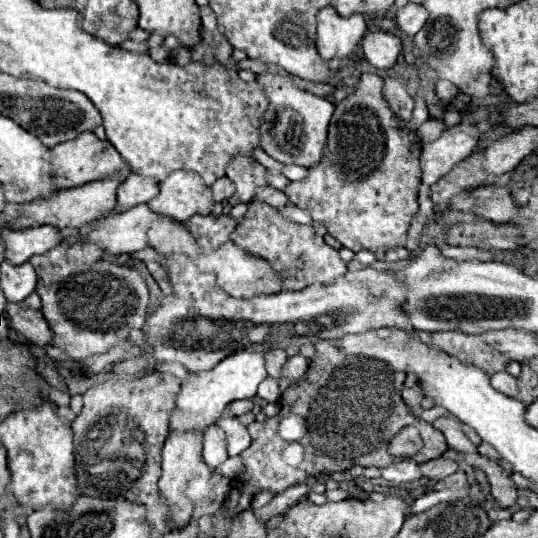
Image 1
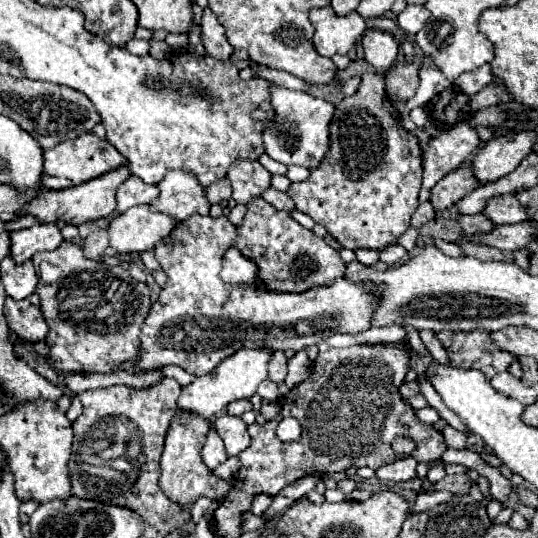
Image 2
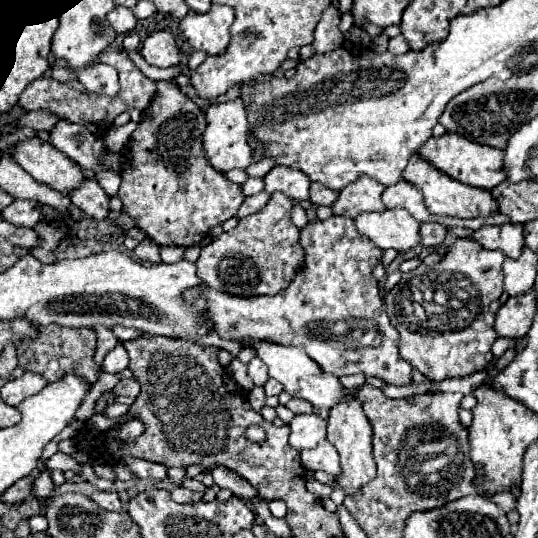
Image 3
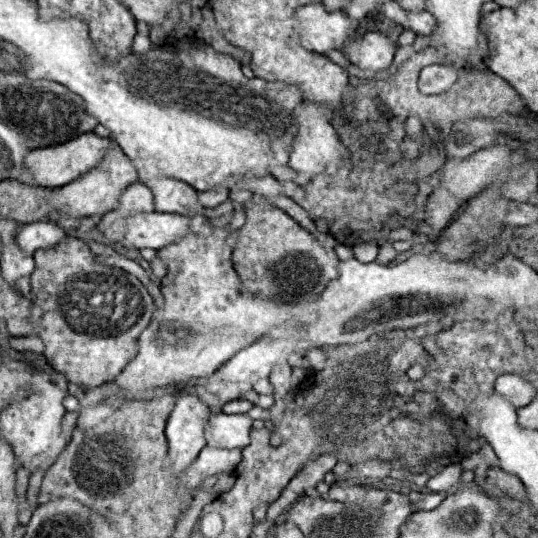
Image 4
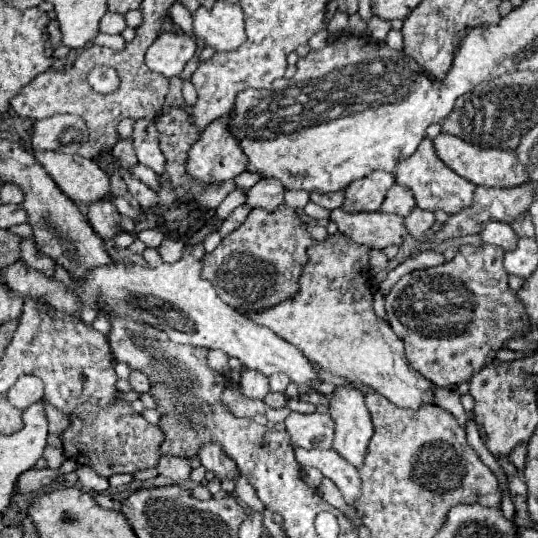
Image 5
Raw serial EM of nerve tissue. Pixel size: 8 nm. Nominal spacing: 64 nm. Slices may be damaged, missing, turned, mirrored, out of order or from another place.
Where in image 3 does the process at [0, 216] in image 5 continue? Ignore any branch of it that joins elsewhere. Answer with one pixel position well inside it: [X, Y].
[24, 214]

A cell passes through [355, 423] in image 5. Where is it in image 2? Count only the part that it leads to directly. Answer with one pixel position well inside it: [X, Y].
[184, 477]

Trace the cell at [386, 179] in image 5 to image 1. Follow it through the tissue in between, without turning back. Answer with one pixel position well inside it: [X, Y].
[184, 194]

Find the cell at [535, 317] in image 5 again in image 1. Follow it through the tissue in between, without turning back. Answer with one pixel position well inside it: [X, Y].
[31, 323]

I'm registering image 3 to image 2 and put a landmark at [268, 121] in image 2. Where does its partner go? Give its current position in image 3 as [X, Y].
[269, 121]

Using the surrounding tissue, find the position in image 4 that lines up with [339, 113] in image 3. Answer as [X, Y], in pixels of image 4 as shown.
[198, 113]

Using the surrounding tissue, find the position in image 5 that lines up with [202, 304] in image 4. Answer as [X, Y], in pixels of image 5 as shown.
[335, 304]

